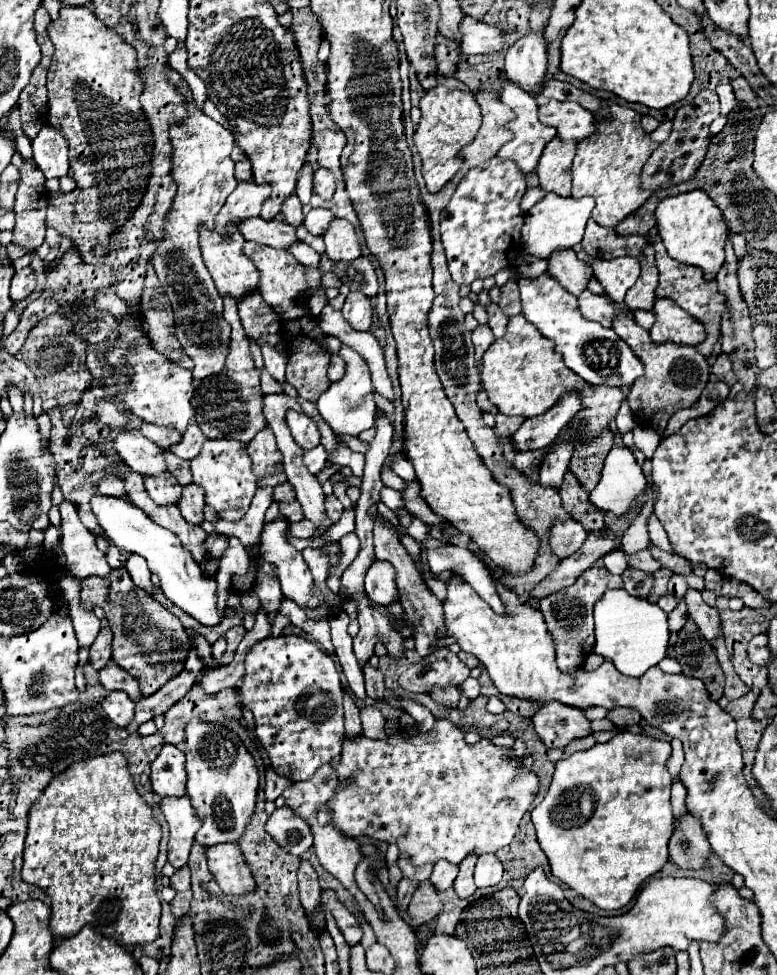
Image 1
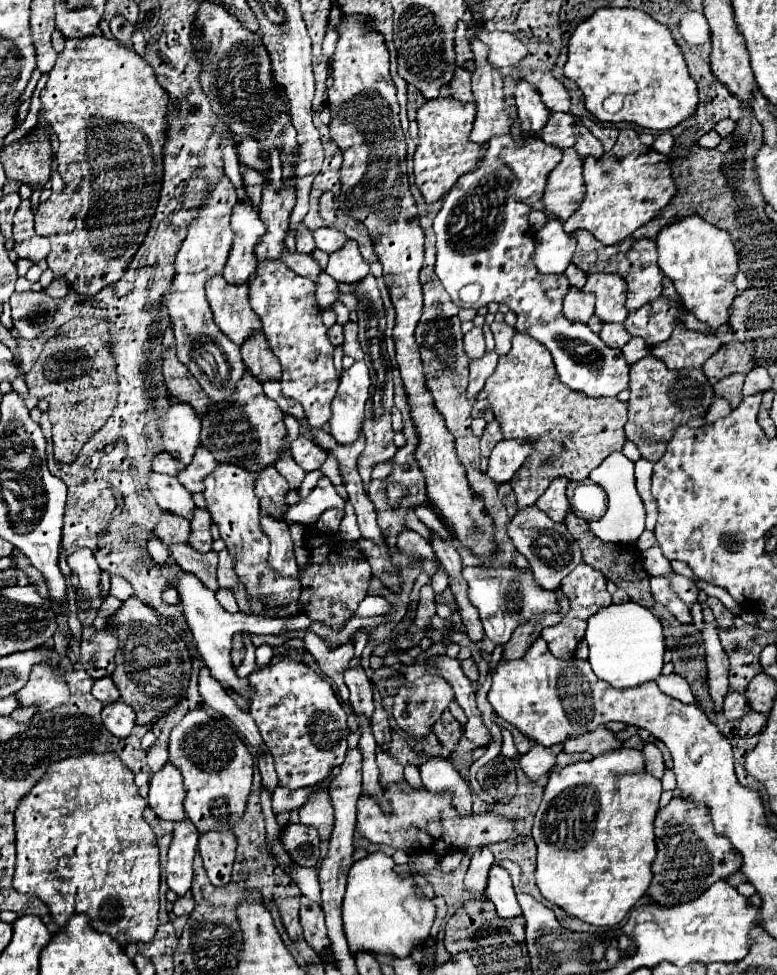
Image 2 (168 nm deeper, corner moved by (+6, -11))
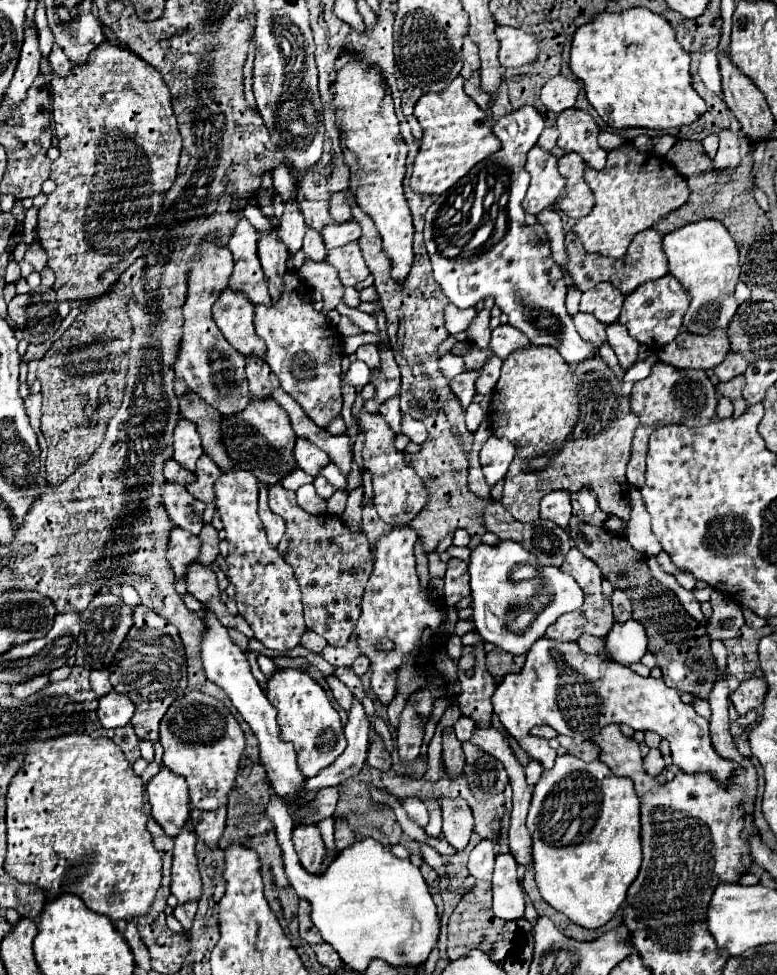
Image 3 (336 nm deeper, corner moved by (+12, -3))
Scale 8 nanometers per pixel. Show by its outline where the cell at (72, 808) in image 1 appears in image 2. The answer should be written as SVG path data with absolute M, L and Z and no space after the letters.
M86 754L80 758L66 758L62 762L56 762L48 768L44 778L30 790L30 794L20 802L16 810L16 874L14 874L14 888L22 894L38 896L50 910L54 922L58 928L64 928L68 920L76 914L88 914L90 926L96 932L110 934L120 946L132 944L132 942L150 942L156 934L158 926L158 888L160 888L160 862L158 862L158 844L156 834L152 832L150 824L144 820L142 812L148 806L148 802L138 794L138 788L134 784L134 774L128 766L120 762L116 754Z

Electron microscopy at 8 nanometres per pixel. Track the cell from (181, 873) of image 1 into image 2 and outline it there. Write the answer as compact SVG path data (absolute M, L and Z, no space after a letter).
M186 892L186 896L180 896L174 904L172 904L172 912L176 916L182 916L182 914L190 914L194 910L194 900L192 900L192 894Z

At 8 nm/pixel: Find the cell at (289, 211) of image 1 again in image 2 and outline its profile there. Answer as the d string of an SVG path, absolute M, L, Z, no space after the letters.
M298 224L298 228L294 230L294 236L296 236L296 250L298 250L298 252L310 254L310 252L316 248L316 246L314 246L312 232L310 232L304 224Z

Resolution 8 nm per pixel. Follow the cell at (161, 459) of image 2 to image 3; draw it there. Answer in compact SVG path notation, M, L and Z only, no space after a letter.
M168 460L164 466L164 476L168 482L176 482L176 484L190 484L194 480L192 472L186 472L184 468L180 468L180 464L176 464L176 460Z

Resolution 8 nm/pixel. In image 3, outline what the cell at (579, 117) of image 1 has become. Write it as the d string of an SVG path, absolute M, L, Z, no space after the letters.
M564 110L556 120L556 130L560 132L558 146L564 152L576 152L590 168L604 170L608 152L598 146L600 126L588 112Z

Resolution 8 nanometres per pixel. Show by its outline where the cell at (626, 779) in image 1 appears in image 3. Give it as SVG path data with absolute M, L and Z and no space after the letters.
M572 754L558 756L554 768L544 770L534 786L526 826L534 842L534 872L542 898L582 928L594 930L604 926L624 902L626 890L638 876L642 862L640 800L632 780L610 774L600 760L586 764Z

